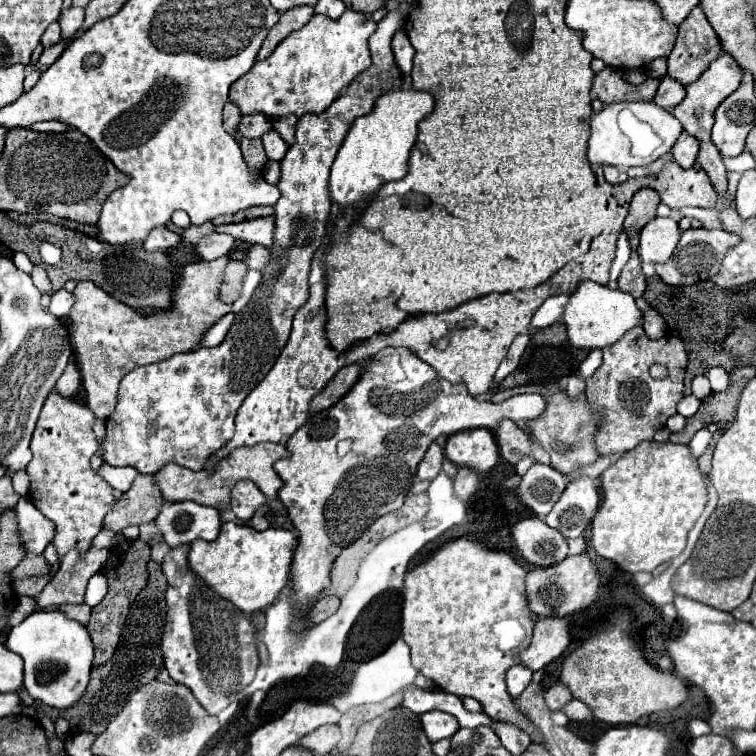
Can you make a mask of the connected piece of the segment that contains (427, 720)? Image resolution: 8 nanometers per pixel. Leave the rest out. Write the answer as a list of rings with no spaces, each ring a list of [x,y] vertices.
[[[439,710],[421,714],[421,724],[423,724],[423,730],[431,742],[437,742],[441,738],[451,738],[459,730],[457,718],[451,714],[439,712]]]

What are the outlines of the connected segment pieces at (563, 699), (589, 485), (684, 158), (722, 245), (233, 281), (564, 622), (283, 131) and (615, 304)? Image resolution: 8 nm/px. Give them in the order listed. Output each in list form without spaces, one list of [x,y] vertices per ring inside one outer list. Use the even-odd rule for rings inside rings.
[[[561,682],[553,684],[547,692],[545,692],[545,702],[549,706],[549,710],[557,712],[557,710],[563,710],[563,704],[567,704],[567,700],[571,700],[571,692],[567,686],[563,686]]]
[[[587,476],[575,478],[553,510],[547,514],[547,526],[559,530],[565,538],[577,538],[591,524],[599,508],[599,484]]]
[[[687,132],[679,136],[679,140],[675,142],[675,148],[671,150],[675,162],[681,168],[693,168],[697,152],[699,152],[699,140],[695,136],[687,136]]]
[[[707,228],[685,230],[681,234],[675,254],[665,264],[655,264],[655,272],[661,276],[665,284],[671,286],[689,286],[709,280],[719,270],[719,264],[723,262],[723,252],[727,252],[727,248],[733,248],[735,244],[739,244],[739,236],[727,230],[707,230]]]
[[[231,260],[227,264],[227,270],[225,270],[225,280],[221,284],[221,294],[219,298],[227,304],[235,302],[239,296],[241,296],[241,288],[243,288],[243,280],[245,280],[245,274],[247,274],[247,264],[243,262],[237,262],[237,260]]]
[[[539,618],[527,650],[521,652],[521,664],[531,670],[541,670],[545,664],[559,658],[571,644],[569,618]]]
[[[295,116],[279,118],[279,120],[273,120],[273,130],[277,130],[279,136],[291,146],[295,142],[295,124],[297,124]]]
[[[583,282],[571,294],[569,304],[563,312],[563,320],[571,346],[583,350],[603,350],[605,346],[615,344],[631,328],[639,326],[643,320],[643,312],[637,308],[635,300],[627,292],[611,290],[607,286],[599,286],[597,282]]]

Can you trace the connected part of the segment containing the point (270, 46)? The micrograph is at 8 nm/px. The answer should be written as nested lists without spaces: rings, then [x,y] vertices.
[[[299,6],[299,8],[291,8],[291,10],[283,12],[281,20],[269,30],[269,34],[261,46],[261,52],[257,54],[257,60],[265,60],[283,38],[287,38],[291,32],[303,28],[311,20],[313,14],[315,14],[313,6]]]

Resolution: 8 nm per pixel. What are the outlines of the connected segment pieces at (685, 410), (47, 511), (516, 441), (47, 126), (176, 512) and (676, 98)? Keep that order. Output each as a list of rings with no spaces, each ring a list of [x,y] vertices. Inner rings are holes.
[[[691,394],[691,396],[685,396],[685,398],[677,404],[677,412],[679,412],[681,416],[689,418],[689,416],[693,416],[693,414],[699,410],[699,406],[701,406],[701,400],[697,400],[697,398]]]
[[[51,392],[41,408],[31,438],[33,458],[27,464],[27,474],[31,478],[29,500],[43,512],[43,516],[55,522],[57,530],[53,544],[57,546],[59,556],[67,554],[71,548],[85,552],[103,528],[103,518],[115,502],[113,488],[89,466],[91,456],[99,448],[93,422],[95,414],[87,406]]]
[[[503,420],[501,426],[495,430],[495,438],[501,450],[501,456],[509,462],[509,464],[517,464],[523,456],[529,456],[531,452],[531,436],[527,430],[519,428],[515,422],[511,420]]]
[[[49,120],[49,122],[33,124],[33,130],[39,130],[39,132],[67,132],[67,130],[69,130],[69,126],[67,126],[67,124],[63,124],[63,122]]]
[[[165,502],[155,520],[165,542],[171,548],[191,544],[197,538],[215,540],[221,528],[221,514],[211,506],[197,502]]]
[[[665,76],[663,82],[659,84],[659,92],[655,96],[655,104],[665,108],[665,110],[673,110],[683,100],[683,96],[685,96],[685,88],[677,80]]]

